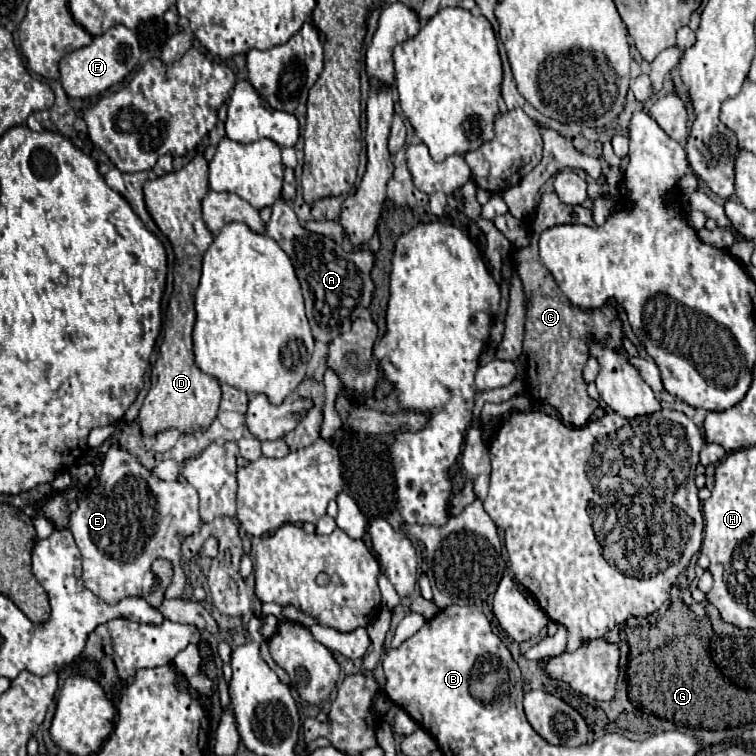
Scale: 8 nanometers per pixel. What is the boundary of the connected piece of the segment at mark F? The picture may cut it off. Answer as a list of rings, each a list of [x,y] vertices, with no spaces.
[[[112,26],[102,36],[96,36],[90,46],[74,50],[62,58],[60,82],[70,98],[78,100],[92,98],[128,78],[136,70],[138,62],[140,62],[140,44],[134,32],[130,32],[126,26]]]

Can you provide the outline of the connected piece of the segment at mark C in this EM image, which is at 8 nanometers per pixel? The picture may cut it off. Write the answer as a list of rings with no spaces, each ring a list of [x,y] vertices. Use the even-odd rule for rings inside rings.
[[[554,192],[542,194],[540,204],[536,206],[536,212],[528,222],[530,244],[524,248],[514,248],[514,252],[512,252],[516,272],[522,280],[524,294],[526,294],[524,354],[528,356],[528,378],[526,378],[526,388],[522,394],[516,394],[514,398],[506,400],[502,404],[486,402],[481,413],[484,418],[488,418],[488,416],[500,418],[515,410],[528,410],[532,398],[538,398],[544,404],[554,406],[560,412],[564,422],[580,428],[588,422],[592,412],[598,408],[598,402],[588,396],[586,382],[582,378],[582,368],[584,368],[586,360],[590,358],[586,338],[592,336],[596,342],[602,342],[606,348],[618,350],[618,348],[622,348],[624,328],[622,328],[622,322],[620,322],[614,306],[610,306],[610,304],[604,304],[598,310],[582,310],[578,306],[572,306],[572,302],[560,292],[552,274],[546,270],[546,266],[542,266],[540,256],[538,256],[538,238],[550,226],[564,224],[564,222],[594,226],[592,210],[584,208],[584,206],[568,206]]]

